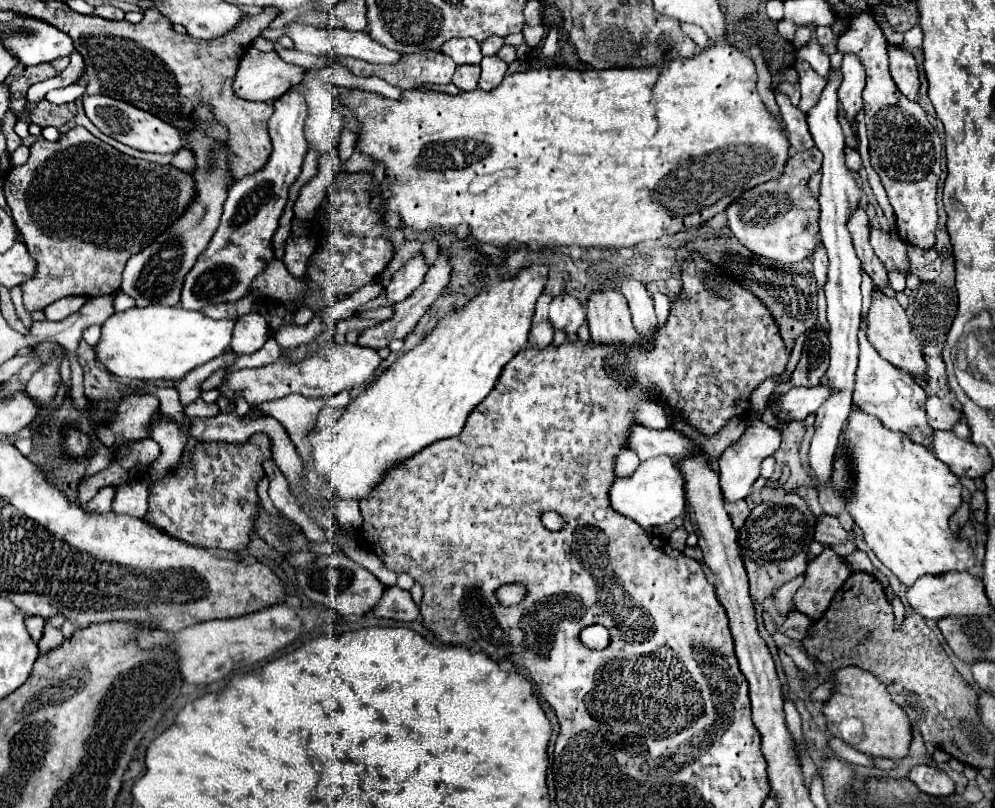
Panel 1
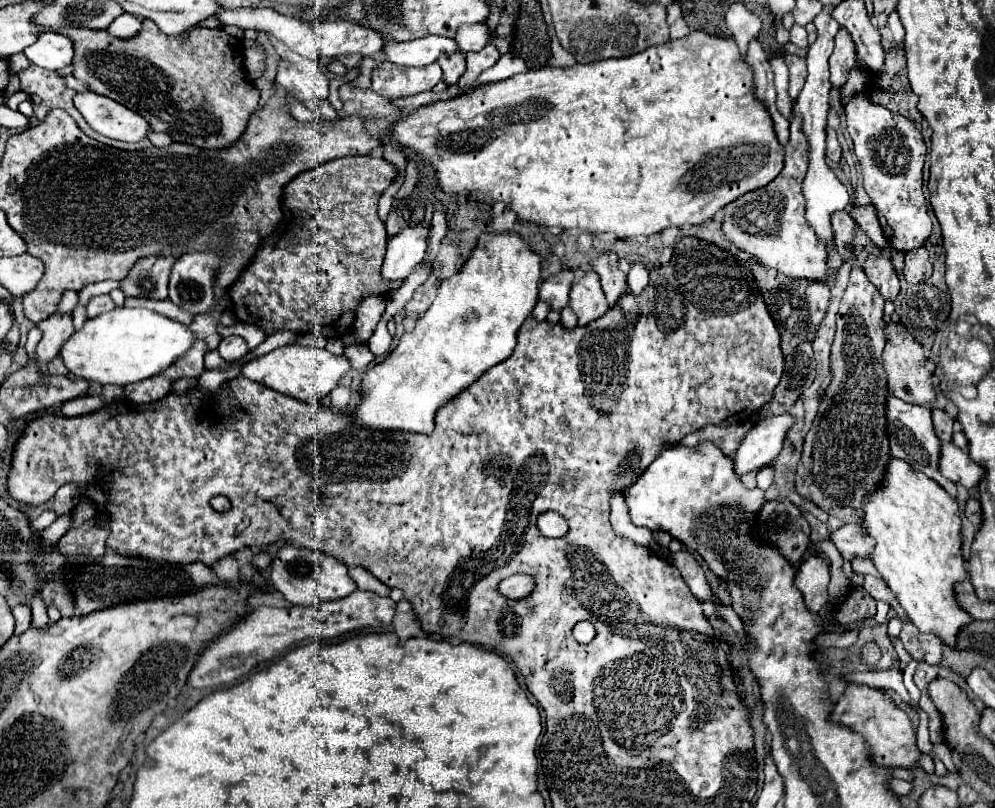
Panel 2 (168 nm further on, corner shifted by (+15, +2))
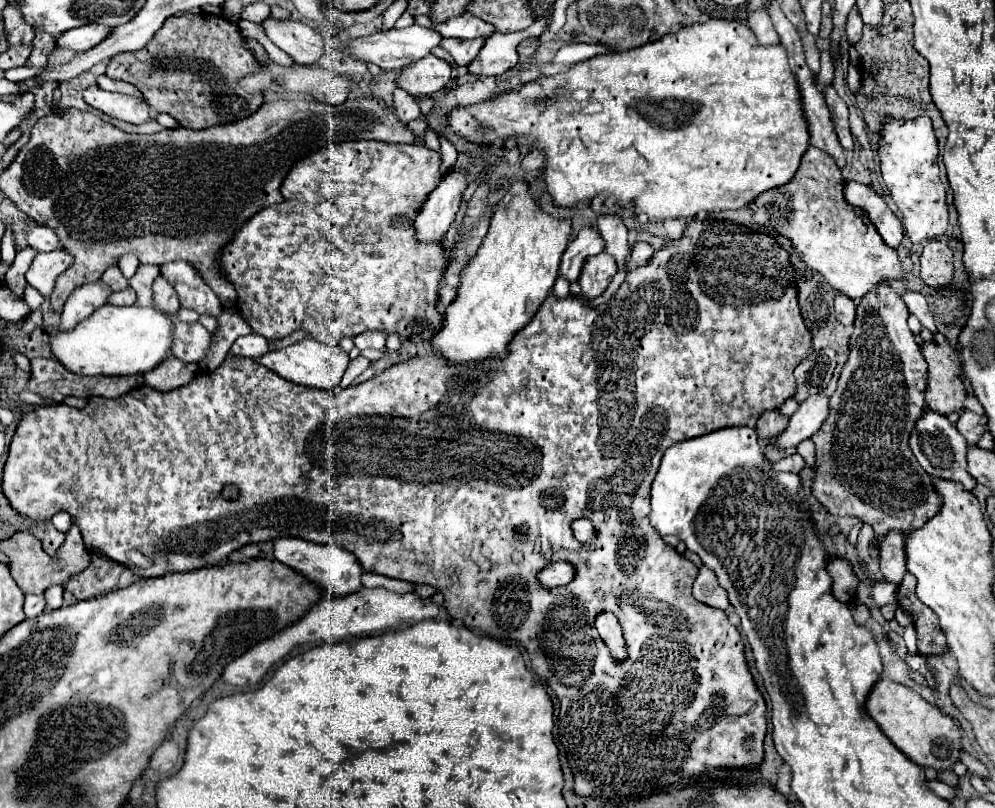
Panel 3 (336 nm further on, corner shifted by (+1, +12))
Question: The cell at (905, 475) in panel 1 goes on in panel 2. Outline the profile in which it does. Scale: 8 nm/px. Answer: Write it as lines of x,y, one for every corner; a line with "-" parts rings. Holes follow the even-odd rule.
889,456
881,482
875,486
871,494
867,494
863,502
863,520
861,520
861,528
865,530
865,534
875,540
871,560
881,578
893,590
903,610
907,612
909,620
921,632
935,634
949,646
955,644
957,630
973,620
967,612
959,608
953,590
955,582
961,582
965,578
965,562
961,556
961,518
957,516
957,512
959,506
955,498
951,498
937,482
933,482
919,470
913,470
913,466
901,462
899,458

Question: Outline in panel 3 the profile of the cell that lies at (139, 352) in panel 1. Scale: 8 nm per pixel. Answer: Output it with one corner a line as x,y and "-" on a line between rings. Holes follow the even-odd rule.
111,306
97,308
69,332
49,336
51,354
73,374
79,376
129,376
145,374
165,360
171,350
173,320
147,306

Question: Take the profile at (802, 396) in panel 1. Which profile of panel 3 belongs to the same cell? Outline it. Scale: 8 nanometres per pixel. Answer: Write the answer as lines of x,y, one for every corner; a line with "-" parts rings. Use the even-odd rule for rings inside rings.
927,410
923,414
923,418
915,424
909,446
911,446
917,462
923,466
925,472
929,472
929,476
961,482
963,488
967,488
969,492
975,488
977,482
967,472
967,448
969,448
969,444
967,444
965,436
961,436
959,430
947,420
947,416
941,416
937,412

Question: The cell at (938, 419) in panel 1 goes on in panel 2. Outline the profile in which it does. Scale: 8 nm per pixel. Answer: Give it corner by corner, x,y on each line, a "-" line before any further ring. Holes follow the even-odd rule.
939,408
931,410
931,418
933,418
933,428
935,428
937,438
941,442
949,442
951,434
953,434
953,422
955,420
945,410
939,410

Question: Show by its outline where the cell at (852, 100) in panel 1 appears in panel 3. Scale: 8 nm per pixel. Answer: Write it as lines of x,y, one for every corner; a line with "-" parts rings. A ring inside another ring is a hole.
853,8
853,10
849,12
849,16
847,16
847,28
845,28
845,32
847,32
847,42
849,42
849,44
859,42
859,40
861,40
861,30
863,30
863,20
861,20
861,16
859,16
859,10

